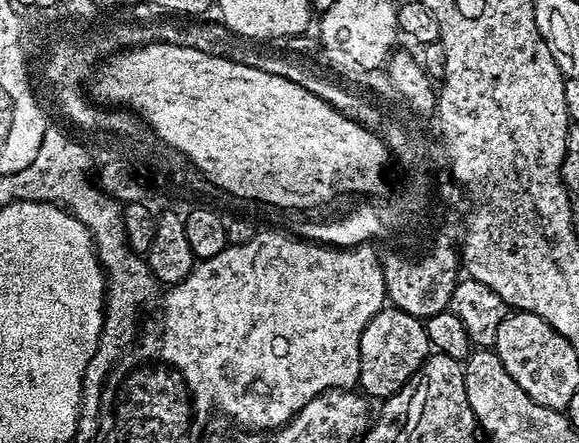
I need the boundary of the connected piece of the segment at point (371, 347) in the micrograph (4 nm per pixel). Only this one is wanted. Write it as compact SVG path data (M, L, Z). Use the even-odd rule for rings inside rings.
M389 304L383 306L380 312L372 316L372 320L368 320L360 336L358 386L361 393L371 399L391 398L393 394L400 392L400 388L404 388L404 384L422 367L424 360L429 358L431 353L432 347L423 319L408 316L408 312Z

